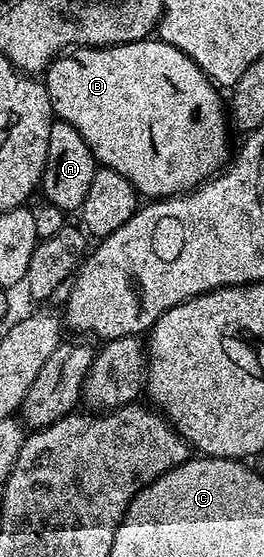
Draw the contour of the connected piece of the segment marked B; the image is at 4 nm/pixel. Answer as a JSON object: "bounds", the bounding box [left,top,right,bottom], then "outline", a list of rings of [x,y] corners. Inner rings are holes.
{"bounds":[45,37,229,201],"outline":[[[158,37],[139,39],[136,43],[118,43],[116,47],[76,47],[68,50],[47,66],[45,86],[49,93],[54,118],[73,125],[73,129],[77,129],[77,133],[81,133],[81,137],[85,137],[85,145],[89,145],[89,149],[95,154],[96,164],[111,167],[117,173],[121,173],[121,177],[125,177],[125,181],[129,181],[135,186],[135,190],[140,196],[148,195],[146,197],[148,200],[158,201],[170,199],[172,195],[185,195],[199,184],[206,183],[208,179],[220,174],[229,162],[229,151],[227,155],[229,115],[225,110],[224,96],[223,99],[219,96],[220,88],[208,79],[207,74],[189,56],[181,53],[181,49],[164,43]]]}

